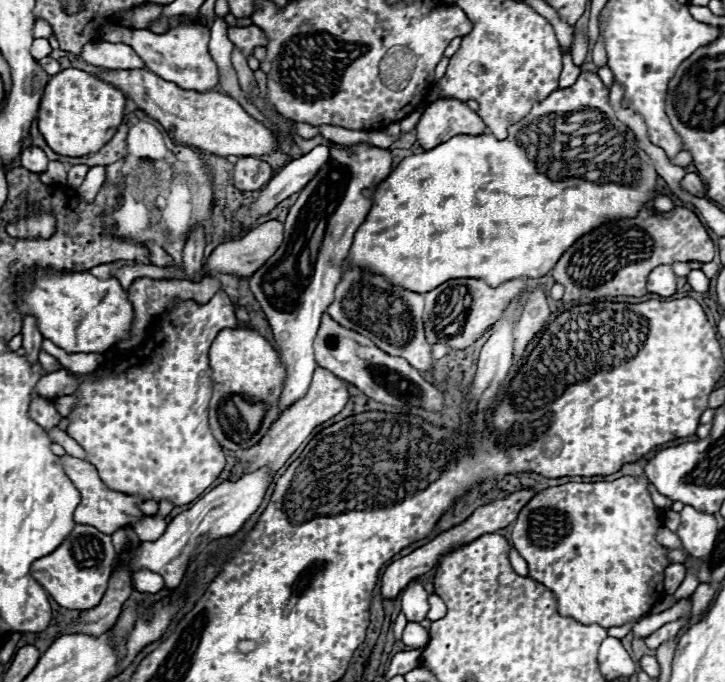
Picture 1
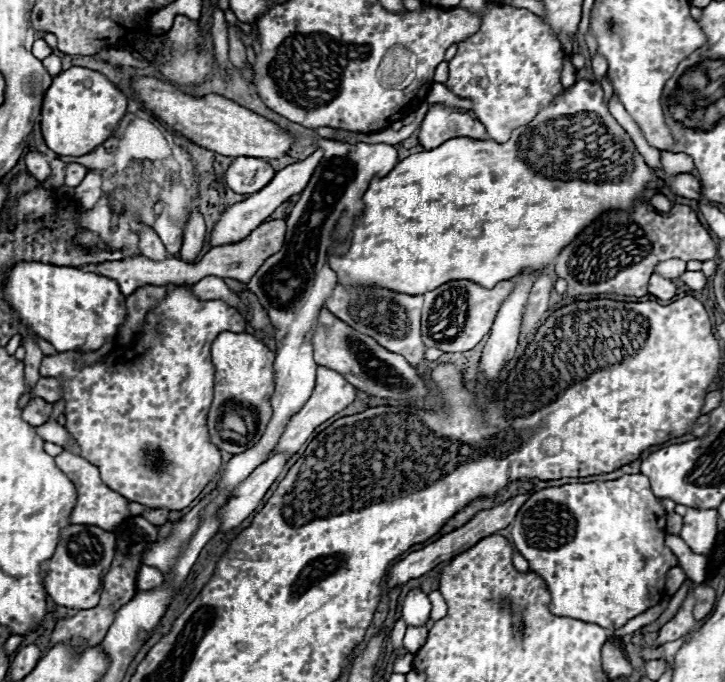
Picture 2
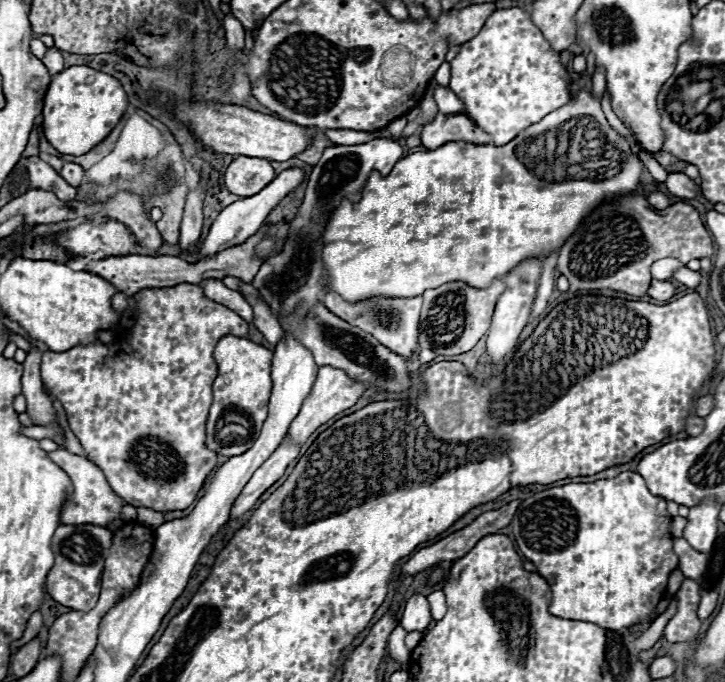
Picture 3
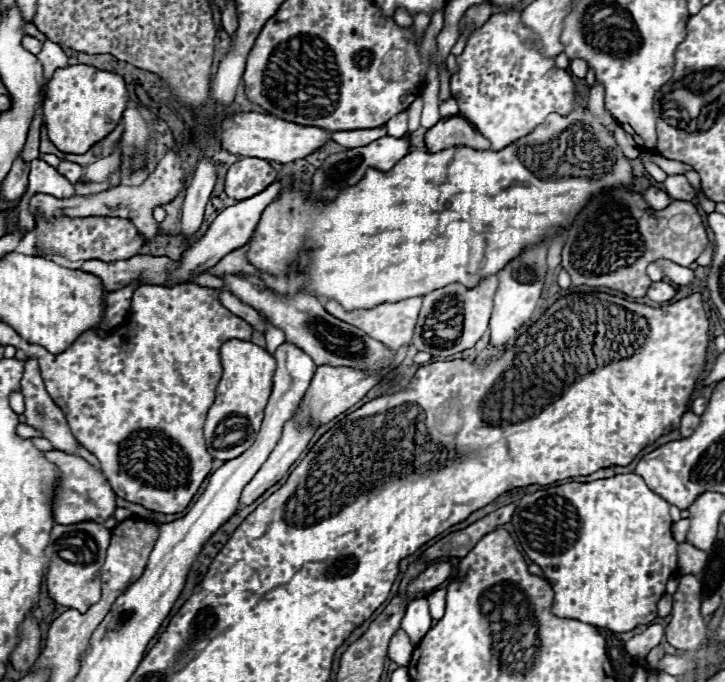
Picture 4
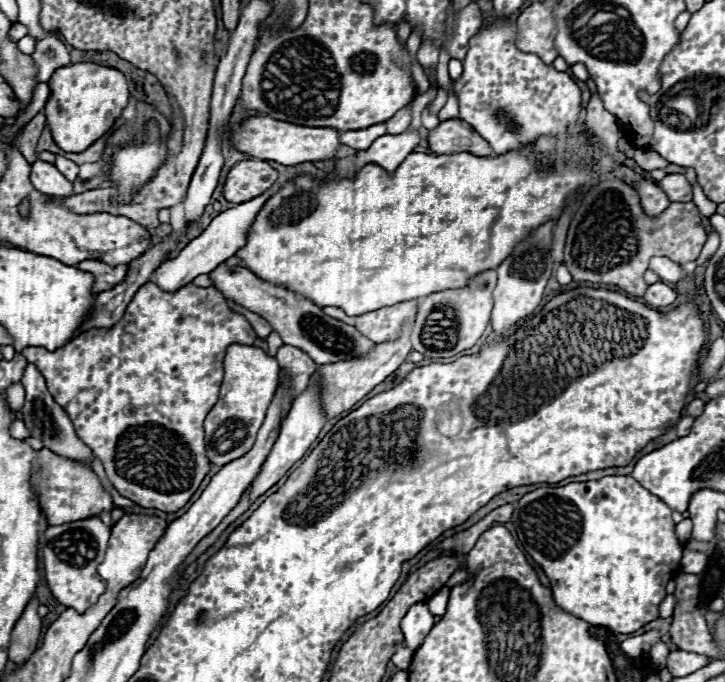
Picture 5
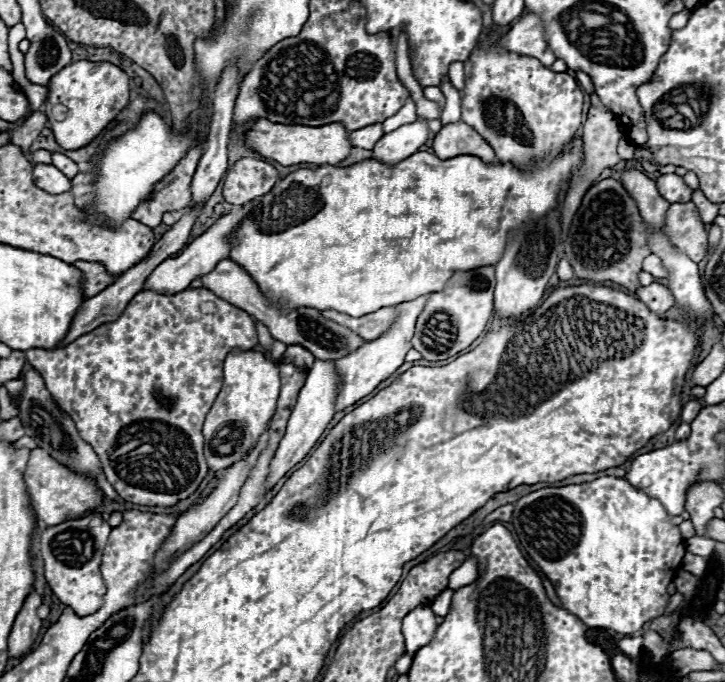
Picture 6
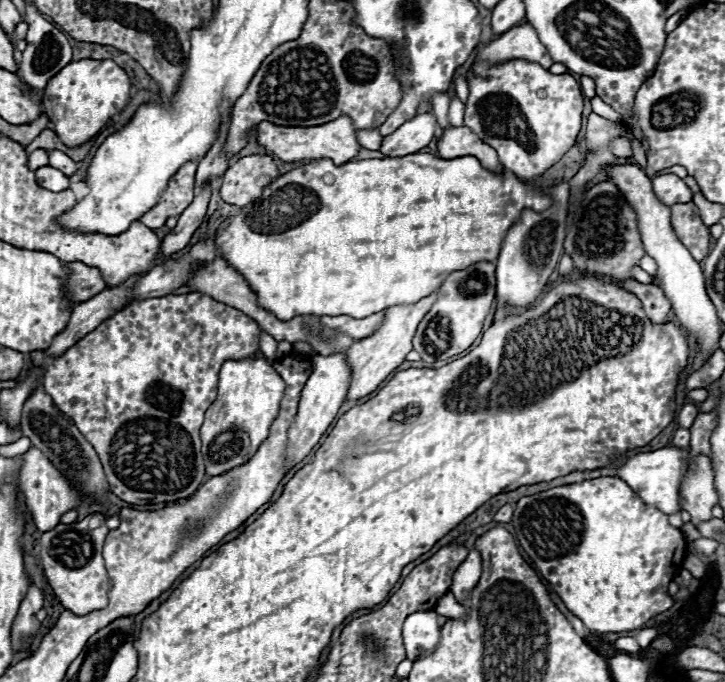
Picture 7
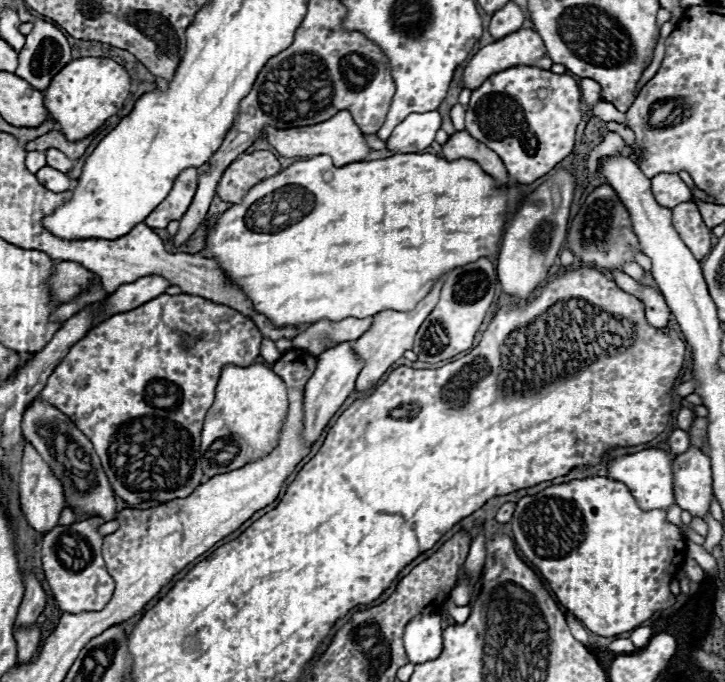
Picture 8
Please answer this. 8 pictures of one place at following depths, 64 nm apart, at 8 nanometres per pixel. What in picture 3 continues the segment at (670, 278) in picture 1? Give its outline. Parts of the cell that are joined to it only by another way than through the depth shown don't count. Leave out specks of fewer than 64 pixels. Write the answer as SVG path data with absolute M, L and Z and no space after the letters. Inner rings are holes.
M652 280L650 288L648 288L648 296L656 298L656 300L670 300L674 294L676 294L676 288L668 280Z

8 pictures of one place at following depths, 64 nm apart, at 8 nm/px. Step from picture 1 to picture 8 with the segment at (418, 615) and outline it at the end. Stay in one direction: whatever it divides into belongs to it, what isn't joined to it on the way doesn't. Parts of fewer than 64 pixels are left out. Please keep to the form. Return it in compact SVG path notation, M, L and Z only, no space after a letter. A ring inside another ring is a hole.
M420 614L404 628L404 648L412 664L434 660L442 652L440 614Z

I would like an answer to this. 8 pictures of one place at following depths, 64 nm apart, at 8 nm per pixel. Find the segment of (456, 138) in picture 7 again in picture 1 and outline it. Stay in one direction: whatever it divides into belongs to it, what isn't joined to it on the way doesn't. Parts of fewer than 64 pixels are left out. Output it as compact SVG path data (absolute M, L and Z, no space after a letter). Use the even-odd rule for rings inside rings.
M436 100L424 110L416 132L418 144L430 150L458 134L478 136L486 132L486 124L482 124L480 116L460 100Z

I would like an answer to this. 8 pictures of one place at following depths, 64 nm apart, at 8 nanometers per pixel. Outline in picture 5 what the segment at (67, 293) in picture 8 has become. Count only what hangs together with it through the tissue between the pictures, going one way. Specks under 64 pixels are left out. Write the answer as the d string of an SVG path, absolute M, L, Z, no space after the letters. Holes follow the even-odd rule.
M84 260L78 264L78 268L94 274L94 292L104 292L104 290L114 288L128 274L128 266L124 266L124 264L122 266L108 266L98 260Z

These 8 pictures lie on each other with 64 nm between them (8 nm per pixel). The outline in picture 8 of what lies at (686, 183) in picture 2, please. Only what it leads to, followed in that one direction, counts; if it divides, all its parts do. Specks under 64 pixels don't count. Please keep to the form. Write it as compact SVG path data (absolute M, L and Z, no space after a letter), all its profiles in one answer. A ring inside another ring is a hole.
M664 172L656 174L652 178L652 192L654 192L658 204L662 204L666 208L674 208L682 202L692 200L690 188L676 174L664 174Z

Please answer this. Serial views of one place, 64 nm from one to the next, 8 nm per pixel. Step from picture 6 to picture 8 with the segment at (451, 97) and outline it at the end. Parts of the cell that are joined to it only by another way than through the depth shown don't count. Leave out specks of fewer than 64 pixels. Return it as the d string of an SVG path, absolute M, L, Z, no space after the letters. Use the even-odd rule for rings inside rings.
M454 104L452 110L450 110L450 118L452 118L454 128L462 130L464 128L464 106L462 104Z

